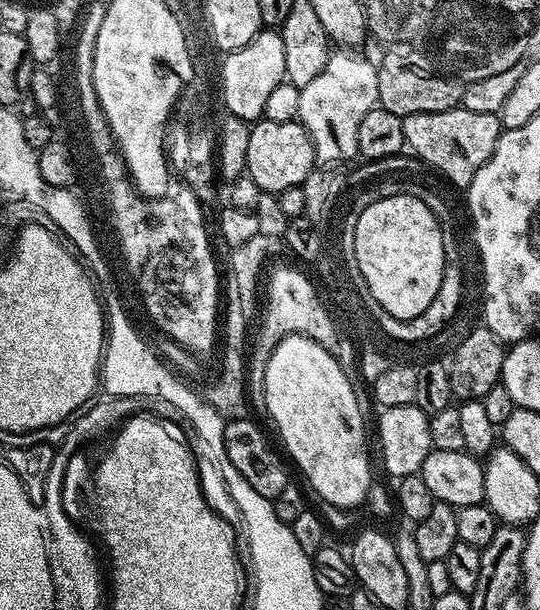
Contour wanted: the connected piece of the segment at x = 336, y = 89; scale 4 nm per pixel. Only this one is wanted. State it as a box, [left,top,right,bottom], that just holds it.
[297,49,378,165]

